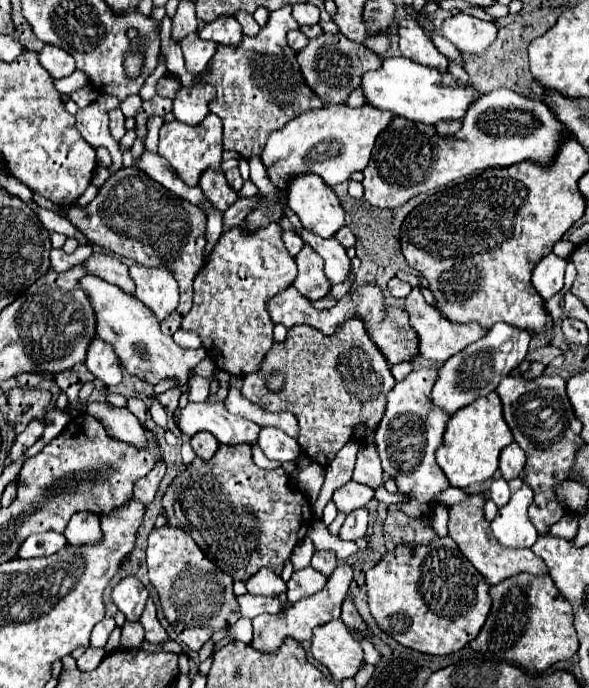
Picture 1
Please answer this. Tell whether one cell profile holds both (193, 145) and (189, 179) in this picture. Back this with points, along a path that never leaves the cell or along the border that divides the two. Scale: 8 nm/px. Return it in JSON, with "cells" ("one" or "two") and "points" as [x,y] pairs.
{"cells":"one","points":[[191,162]]}

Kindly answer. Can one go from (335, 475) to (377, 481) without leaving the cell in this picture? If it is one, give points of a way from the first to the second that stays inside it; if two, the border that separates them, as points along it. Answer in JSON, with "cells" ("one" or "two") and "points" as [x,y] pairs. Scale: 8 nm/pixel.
{"cells":"two","points":[[352,480],[357,454],[362,443]]}

